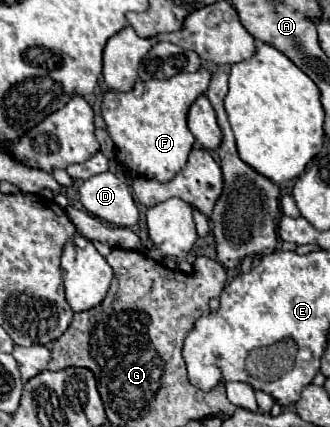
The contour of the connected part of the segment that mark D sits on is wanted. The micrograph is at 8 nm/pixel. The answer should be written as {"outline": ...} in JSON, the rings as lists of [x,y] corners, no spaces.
{"outline":[[[110,171],[84,181],[78,193],[84,209],[102,221],[118,227],[132,227],[138,223],[138,207],[130,185]]]}

